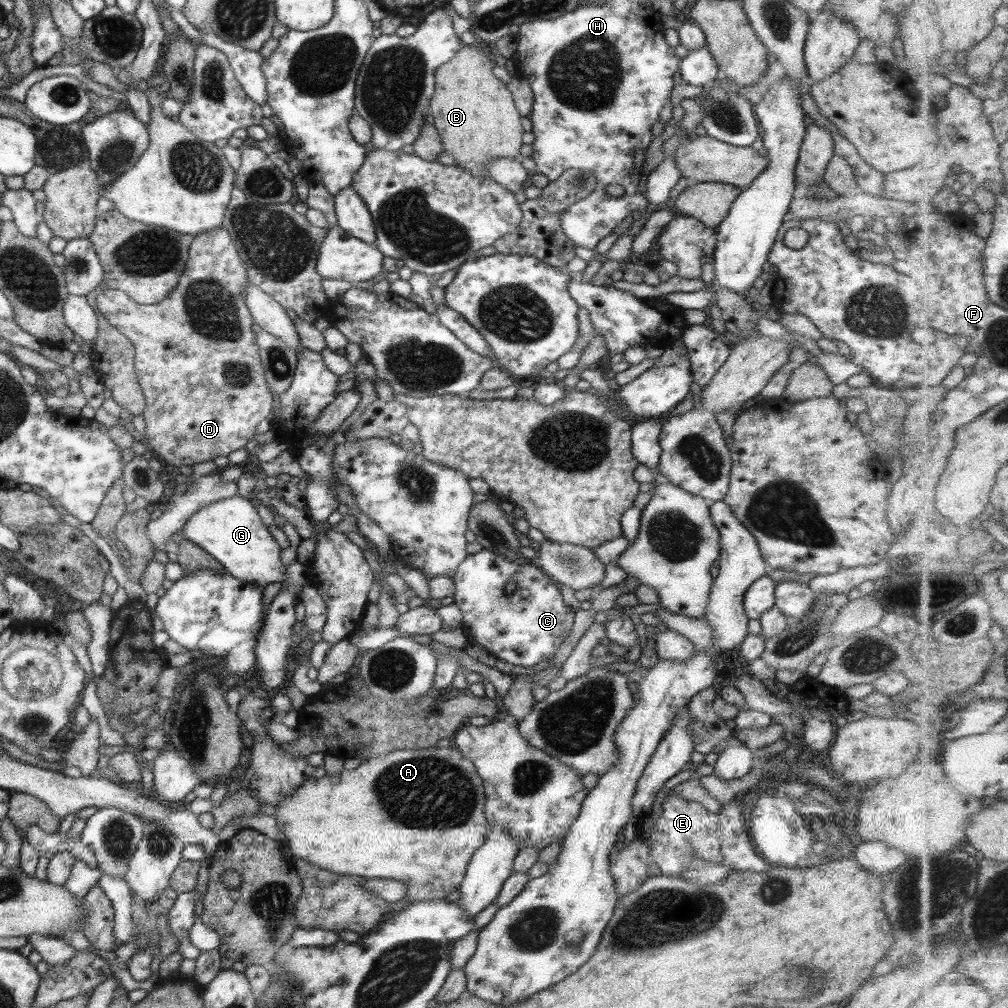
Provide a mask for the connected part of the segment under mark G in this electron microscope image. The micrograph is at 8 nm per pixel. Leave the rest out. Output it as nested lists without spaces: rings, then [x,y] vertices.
[[[237,494],[195,510],[180,532],[185,539],[211,555],[227,574],[237,580],[257,585],[263,590],[266,584],[281,582],[285,578],[279,545],[269,534],[268,527],[261,523],[255,505]]]

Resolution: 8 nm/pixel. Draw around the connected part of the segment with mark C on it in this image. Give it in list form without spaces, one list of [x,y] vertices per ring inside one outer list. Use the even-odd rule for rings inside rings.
[[[481,548],[479,552],[468,554],[451,576],[454,583],[454,596],[450,600],[462,614],[461,629],[467,642],[479,644],[489,654],[507,664],[529,668],[539,664],[541,660],[553,654],[559,644],[571,630],[574,613],[569,610],[559,593],[559,588],[537,565],[533,563],[515,564],[505,560],[491,550]],[[507,581],[515,581],[515,588],[511,592],[505,590]]]

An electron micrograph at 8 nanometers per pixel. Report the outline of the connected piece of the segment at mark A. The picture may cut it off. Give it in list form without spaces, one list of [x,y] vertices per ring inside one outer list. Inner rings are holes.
[[[425,748],[425,750],[393,750],[385,756],[361,759],[359,765],[351,770],[343,768],[336,776],[321,776],[321,778],[307,778],[303,780],[289,797],[282,797],[278,806],[274,807],[277,815],[277,827],[282,834],[283,842],[290,850],[293,859],[300,858],[321,870],[327,870],[343,876],[353,878],[379,878],[403,882],[407,886],[405,902],[419,902],[439,900],[457,889],[463,881],[467,864],[477,848],[481,847],[487,839],[487,822],[484,816],[485,796],[483,783],[476,773],[475,767],[469,759],[465,758],[457,749]]]

